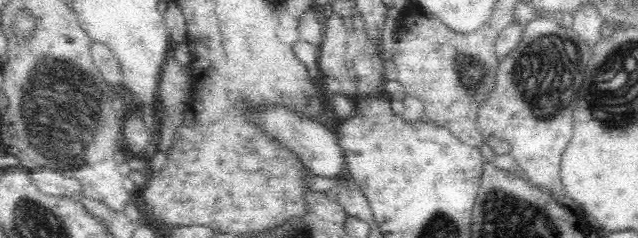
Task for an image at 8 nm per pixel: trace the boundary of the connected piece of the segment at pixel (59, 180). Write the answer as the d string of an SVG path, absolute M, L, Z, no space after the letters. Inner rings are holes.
M30 168L26 172L28 172L30 184L44 196L66 198L72 194L80 194L80 186L74 178L66 178L50 168Z

